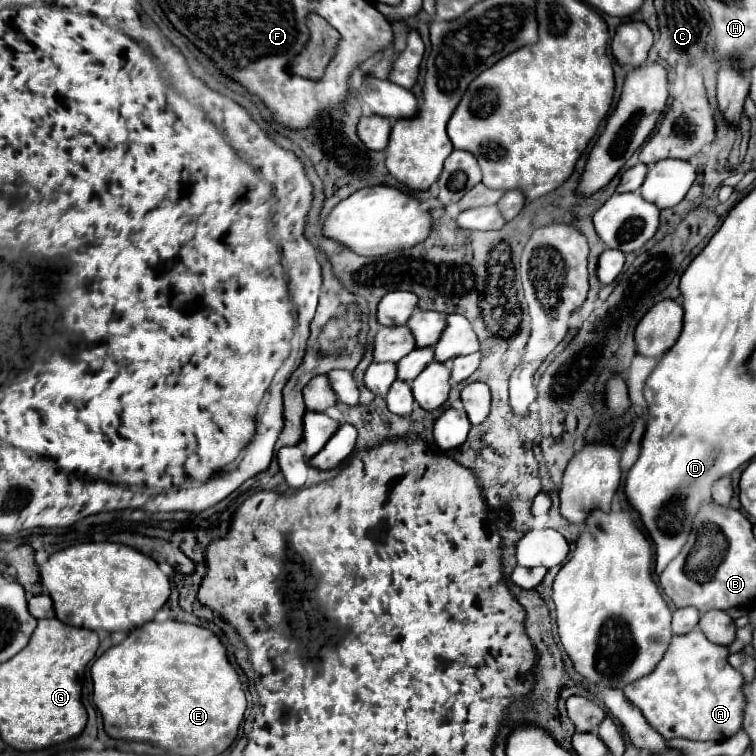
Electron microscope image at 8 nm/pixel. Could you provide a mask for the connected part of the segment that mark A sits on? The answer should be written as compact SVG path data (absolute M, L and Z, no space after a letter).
M693 629L685 635L673 635L669 649L665 651L655 671L627 685L623 693L633 705L637 705L637 709L641 709L649 725L657 729L665 739L685 737L695 741L725 741L741 731L743 705L745 705L745 699L741 695L743 675L727 663L727 655L729 655L727 647L707 641L707 637L699 629Z

